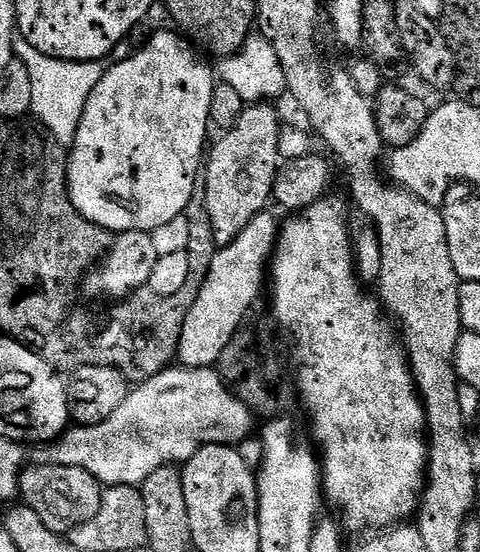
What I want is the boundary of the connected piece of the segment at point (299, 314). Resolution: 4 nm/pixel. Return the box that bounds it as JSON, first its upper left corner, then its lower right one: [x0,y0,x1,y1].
[270,196,428,530]

